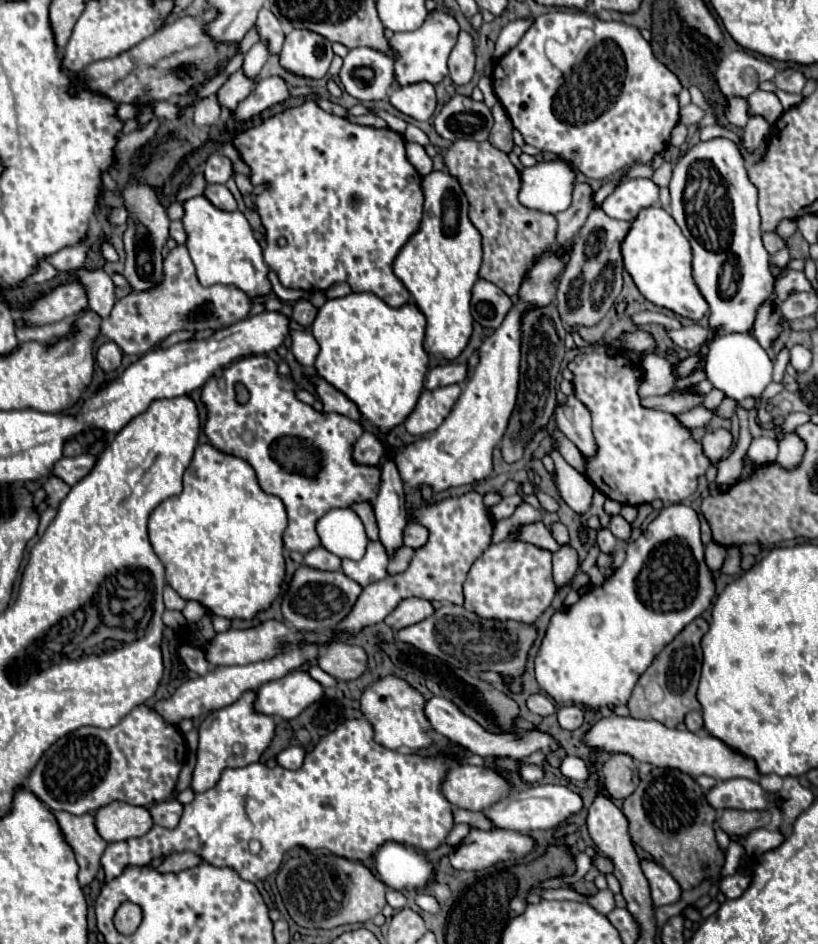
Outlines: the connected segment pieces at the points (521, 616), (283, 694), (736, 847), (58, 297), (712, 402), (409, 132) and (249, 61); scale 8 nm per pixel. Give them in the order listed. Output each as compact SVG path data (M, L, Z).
M509 538L499 544L491 544L489 550L473 562L463 592L465 608L473 610L481 618L533 624L551 606L557 592L551 578L551 552L527 542L513 542Z
M295 670L285 678L267 682L257 690L253 708L265 716L279 716L285 720L297 718L309 704L323 696L323 686L313 682L303 670Z
M731 841L726 850L725 862L722 867L721 874L726 877L737 872L740 865L740 860L745 854L743 846L738 841Z
M71 282L57 286L37 302L29 310L23 310L23 318L29 326L43 326L59 322L65 316L71 316L89 306L87 290L81 282Z
M713 388L705 396L702 405L705 406L705 408L709 408L710 410L715 410L720 405L724 397L725 394L722 391Z
M408 124L404 133L404 138L408 142L415 142L421 144L424 147L430 143L428 136L413 124Z
M257 42L247 54L245 54L245 60L243 60L243 74L251 80L255 80L263 68L263 64L267 62L269 54L265 54L265 46L261 46L261 42Z

